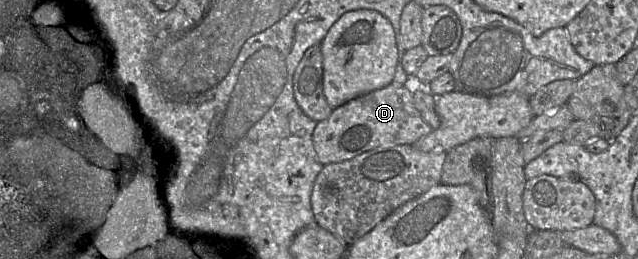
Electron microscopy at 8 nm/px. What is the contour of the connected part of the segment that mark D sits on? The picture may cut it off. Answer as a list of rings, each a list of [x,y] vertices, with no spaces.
[[[391,83],[333,109],[327,119],[317,123],[312,138],[318,160],[327,165],[377,147],[412,145],[432,130],[415,107],[413,93],[405,86]]]

